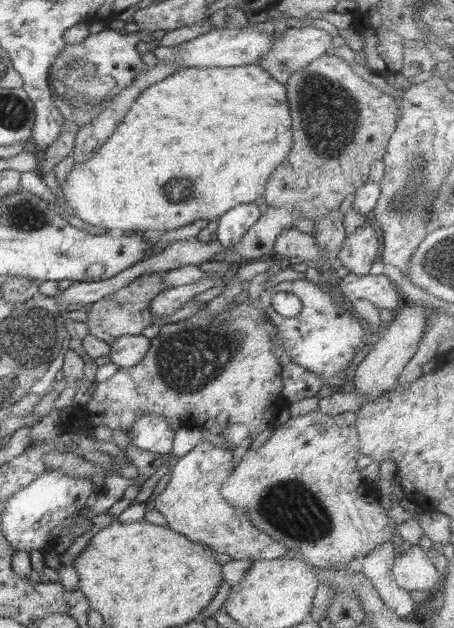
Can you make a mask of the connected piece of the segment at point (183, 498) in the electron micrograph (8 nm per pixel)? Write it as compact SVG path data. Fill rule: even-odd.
M210 441L196 445L169 467L167 478L153 498L155 509L163 514L166 524L194 544L206 545L214 552L232 556L234 560L254 562L287 558L289 549L260 530L245 512L230 504L221 493L221 486L234 469L232 452Z

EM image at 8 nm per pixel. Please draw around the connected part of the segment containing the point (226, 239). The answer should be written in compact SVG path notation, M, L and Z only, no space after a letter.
M253 202L232 208L218 218L217 240L224 248L238 244L260 215L258 205Z

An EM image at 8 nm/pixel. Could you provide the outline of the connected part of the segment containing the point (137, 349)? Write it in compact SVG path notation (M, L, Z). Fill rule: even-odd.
M121 335L112 343L108 355L111 362L119 367L130 368L136 366L150 349L151 341L143 335Z

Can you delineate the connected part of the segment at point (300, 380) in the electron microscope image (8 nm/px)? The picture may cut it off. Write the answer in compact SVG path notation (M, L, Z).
M290 362L282 365L281 377L282 397L288 404L316 396L324 385L321 376Z

